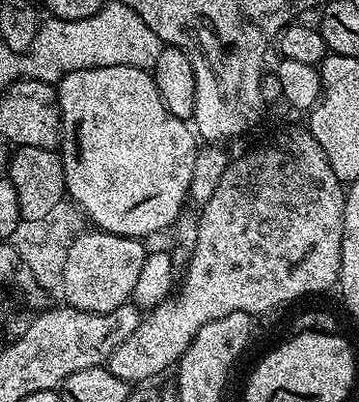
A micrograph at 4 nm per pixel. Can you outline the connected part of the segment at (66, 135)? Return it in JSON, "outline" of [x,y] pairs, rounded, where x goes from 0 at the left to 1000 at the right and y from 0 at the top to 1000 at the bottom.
{"outline":[[[329,162],[326,167],[259,167],[256,172],[217,172],[201,182],[187,182],[159,204],[159,229],[164,234],[164,281],[175,289],[175,318],[170,323],[173,361],[170,383],[178,410],[178,455],[184,460],[184,488],[228,522],[234,542],[253,550],[267,572],[292,580],[323,580],[340,590],[384,590],[412,595],[429,580],[443,580],[451,570],[474,572],[490,552],[490,540],[513,527],[510,498],[524,498],[532,478],[532,438],[538,438],[538,405],[549,378],[546,333],[535,313],[518,301],[493,296],[460,266],[448,236],[437,226],[437,206],[429,189],[407,172],[384,172],[368,162]]]}

